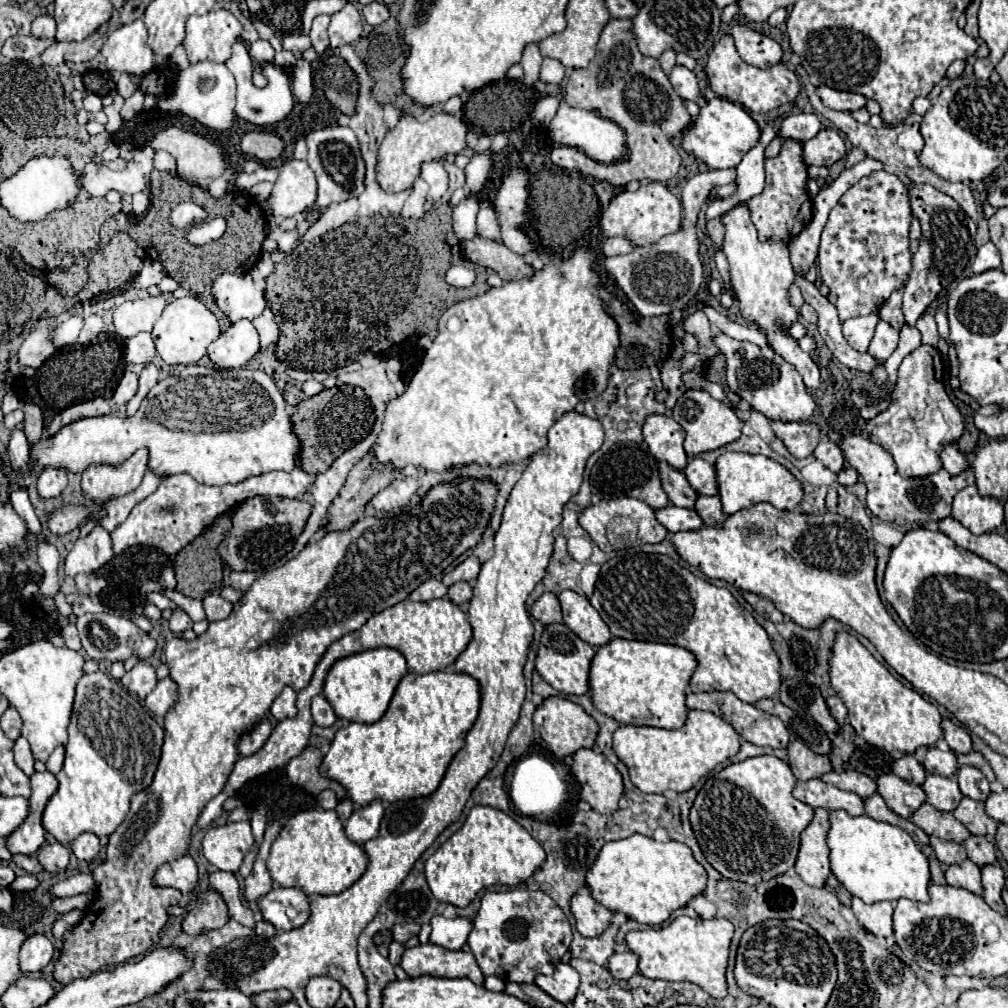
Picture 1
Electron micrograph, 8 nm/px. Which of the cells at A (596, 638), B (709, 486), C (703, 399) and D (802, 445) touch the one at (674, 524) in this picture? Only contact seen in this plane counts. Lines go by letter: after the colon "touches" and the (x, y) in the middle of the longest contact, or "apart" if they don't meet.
A: apart
B: apart
C: apart
D: apart

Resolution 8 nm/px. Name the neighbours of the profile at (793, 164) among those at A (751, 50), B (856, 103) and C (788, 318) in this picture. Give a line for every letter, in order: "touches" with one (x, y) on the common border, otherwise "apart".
A: apart
B: apart
C: touches (756, 228)

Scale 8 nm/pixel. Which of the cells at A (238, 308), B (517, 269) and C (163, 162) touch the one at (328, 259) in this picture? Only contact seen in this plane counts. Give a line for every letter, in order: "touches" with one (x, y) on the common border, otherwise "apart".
A: touches (265, 296)
B: touches (462, 253)
C: apart

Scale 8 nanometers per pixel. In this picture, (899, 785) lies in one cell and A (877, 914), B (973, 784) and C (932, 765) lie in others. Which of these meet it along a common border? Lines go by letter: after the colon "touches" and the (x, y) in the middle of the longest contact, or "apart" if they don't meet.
A: apart
B: apart
C: apart

